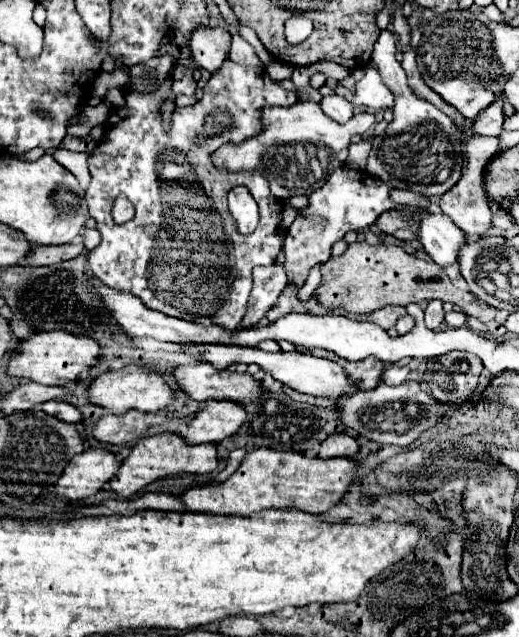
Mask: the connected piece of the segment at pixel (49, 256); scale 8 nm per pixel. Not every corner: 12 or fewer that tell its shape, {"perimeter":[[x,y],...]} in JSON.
{"perimeter":[[35,245],[29,265],[75,259],[85,245]]}

